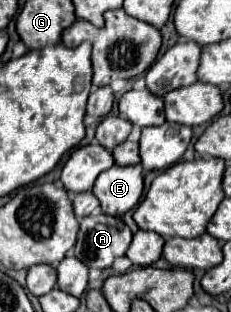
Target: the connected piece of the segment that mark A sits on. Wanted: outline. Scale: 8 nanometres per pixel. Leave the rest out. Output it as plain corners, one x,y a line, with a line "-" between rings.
90,214
80,222
74,256
88,268
110,268
114,258
124,256
132,242
130,228
114,216

